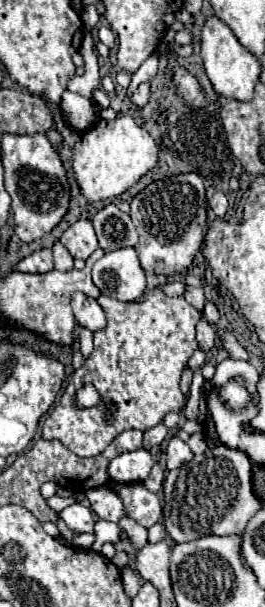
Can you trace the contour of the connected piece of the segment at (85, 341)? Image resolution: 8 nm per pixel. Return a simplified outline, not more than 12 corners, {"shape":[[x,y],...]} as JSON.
{"shape":[[79,328],[81,354],[87,358],[93,352],[93,332]]}

